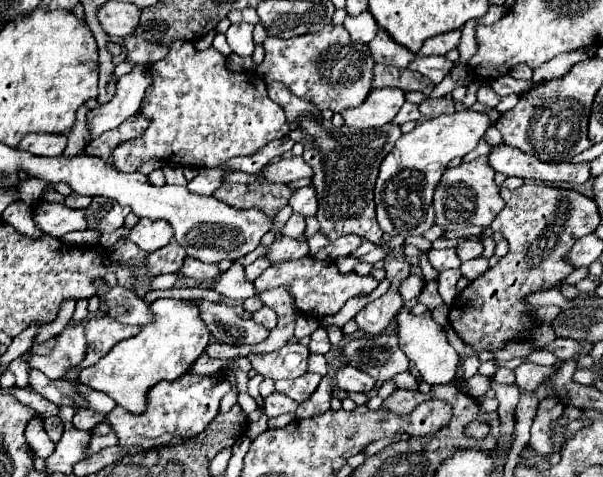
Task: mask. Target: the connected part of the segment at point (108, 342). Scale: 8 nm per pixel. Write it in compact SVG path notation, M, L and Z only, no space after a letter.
M108 315L104 317L90 317L86 321L86 341L88 341L88 351L82 359L82 363L74 369L70 369L70 373L66 375L66 379L76 383L78 375L84 367L94 365L98 359L102 359L118 341L134 337L140 329L136 325L122 325L116 323L114 319L110 319Z

